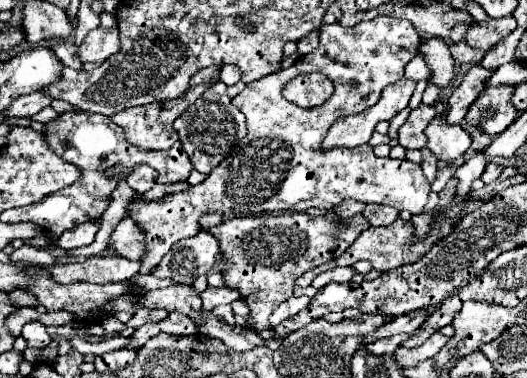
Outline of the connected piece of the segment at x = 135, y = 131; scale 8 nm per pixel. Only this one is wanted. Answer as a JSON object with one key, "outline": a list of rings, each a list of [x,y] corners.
{"outline":[[[197,84],[197,86],[191,86],[187,90],[187,94],[183,94],[181,98],[175,98],[175,100],[167,100],[167,102],[153,102],[153,104],[147,104],[147,106],[135,106],[135,108],[127,108],[127,110],[121,110],[117,112],[115,116],[111,116],[111,120],[119,126],[123,126],[125,134],[127,134],[127,140],[133,144],[133,146],[139,146],[139,148],[149,148],[149,150],[167,150],[171,148],[177,140],[179,140],[179,134],[173,130],[173,120],[179,118],[187,106],[191,106],[211,84]]]}

